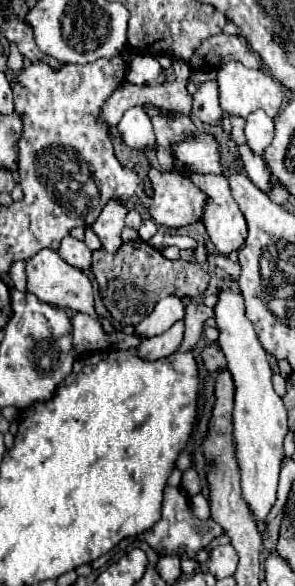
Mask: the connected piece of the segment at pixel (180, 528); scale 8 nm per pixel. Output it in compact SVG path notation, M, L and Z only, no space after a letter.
M166 488L164 490L164 502L162 502L162 518L142 534L142 538L150 544L150 548L158 554L172 554L180 560L194 558L198 550L208 546L216 536L220 536L224 530L220 524L216 524L212 518L202 522L192 514L192 508L188 504L188 496L180 488Z

